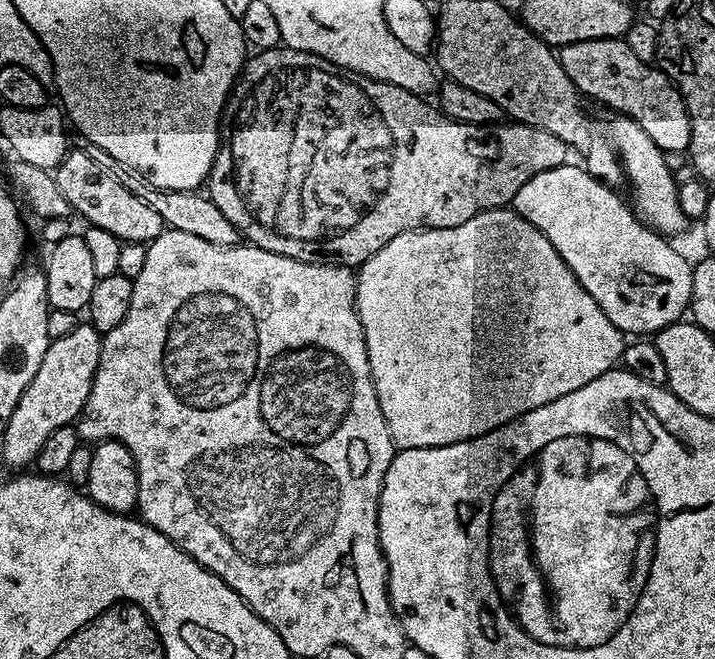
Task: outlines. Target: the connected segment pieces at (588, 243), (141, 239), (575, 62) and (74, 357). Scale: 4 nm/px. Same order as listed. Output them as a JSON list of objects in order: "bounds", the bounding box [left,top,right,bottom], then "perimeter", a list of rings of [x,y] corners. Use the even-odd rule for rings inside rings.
[{"bounds":[511,162,693,334],"perimeter":[[[566,162],[560,168],[546,168],[542,174],[534,174],[534,178],[530,178],[530,182],[526,182],[526,186],[522,186],[522,190],[518,190],[518,194],[512,199],[511,207],[522,218],[526,218],[526,222],[530,222],[541,234],[547,238],[554,250],[558,250],[558,254],[566,262],[566,266],[578,278],[578,282],[590,294],[590,298],[594,298],[594,302],[598,302],[600,309],[606,314],[606,318],[610,318],[610,322],[614,322],[614,326],[618,326],[621,332],[625,334],[655,334],[661,332],[663,328],[673,327],[677,323],[676,320],[680,315],[687,313],[690,308],[692,299],[692,270],[693,265],[688,264],[688,260],[676,248],[671,248],[669,241],[661,236],[659,232],[655,232],[653,228],[648,228],[640,220],[636,218],[636,213],[631,207],[620,197],[619,191],[613,190],[608,185],[596,180],[584,171],[583,167],[572,165],[572,162]]]},{"bounds":[54,151,166,245],"perimeter":[[[68,151],[64,155],[62,163],[54,169],[54,175],[58,190],[62,190],[62,198],[66,198],[69,209],[73,213],[77,212],[82,219],[88,220],[84,222],[91,227],[110,230],[110,234],[114,234],[121,242],[149,245],[154,238],[158,238],[166,231],[161,216],[151,206],[146,206],[146,202],[142,202],[142,198],[138,198],[133,192],[126,190],[126,186],[122,182],[110,178],[110,174],[106,174],[106,170],[102,170],[102,166],[98,166],[98,162],[94,162],[94,158],[90,158],[84,151]]]},{"bounds":[558,39,692,154],"perimeter":[[[623,39],[570,44],[559,49],[558,57],[580,94],[613,108],[613,113],[636,120],[638,126],[642,126],[642,130],[646,130],[646,134],[650,134],[650,138],[654,138],[656,145],[666,154],[688,152],[692,127],[680,91],[659,67],[640,61]]]},{"bounds":[2,322,101,470],"perimeter":[[[80,322],[66,338],[49,343],[42,366],[38,366],[38,374],[30,378],[30,386],[26,386],[22,398],[18,398],[18,406],[14,406],[14,414],[10,414],[10,422],[2,434],[4,460],[16,468],[12,470],[27,469],[24,467],[35,461],[46,438],[50,438],[54,430],[69,427],[83,413],[98,370],[101,339],[101,333],[91,323]]]}]

